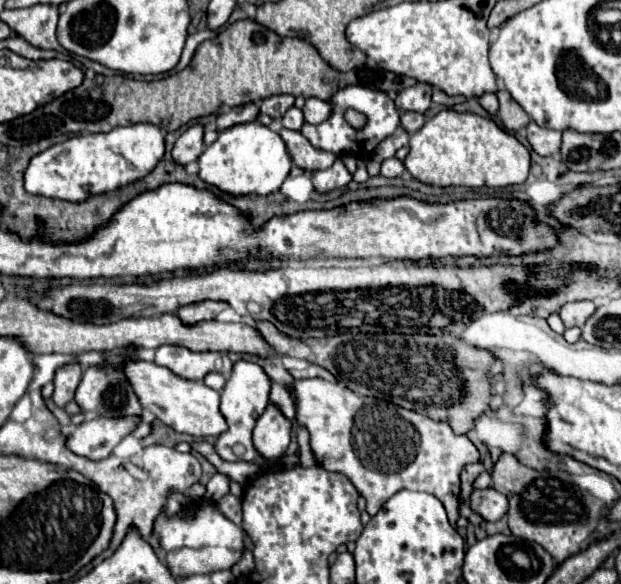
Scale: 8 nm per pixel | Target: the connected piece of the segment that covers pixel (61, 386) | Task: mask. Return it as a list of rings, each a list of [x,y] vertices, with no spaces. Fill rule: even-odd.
[[[72,360],[56,370],[52,400],[58,408],[64,408],[68,402],[74,400],[74,392],[80,384],[80,376],[82,376],[82,366],[76,360]]]

